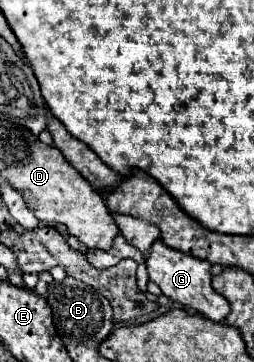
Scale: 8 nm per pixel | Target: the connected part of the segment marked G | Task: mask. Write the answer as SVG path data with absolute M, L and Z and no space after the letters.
M156 240L150 248L150 256L146 260L148 266L148 278L150 282L158 284L162 294L168 296L170 300L180 302L186 308L196 310L198 314L214 320L214 322L224 322L226 314L230 312L230 304L226 302L226 298L222 298L222 294L218 294L212 286L210 286L210 262L202 262L200 258L194 258L190 254L184 254L180 250L168 248L164 246L162 240Z

